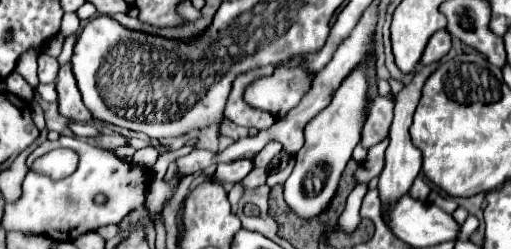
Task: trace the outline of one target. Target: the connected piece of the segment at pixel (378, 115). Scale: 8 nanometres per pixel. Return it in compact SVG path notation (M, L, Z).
M390 95L378 97L368 111L368 117L366 117L362 132L390 131L392 109L394 109L394 101L392 101Z

